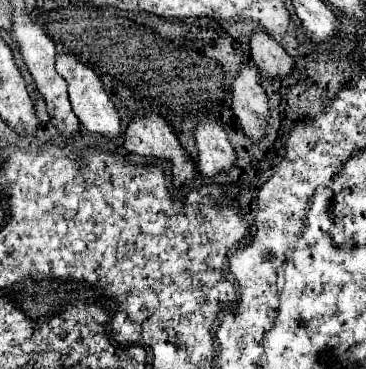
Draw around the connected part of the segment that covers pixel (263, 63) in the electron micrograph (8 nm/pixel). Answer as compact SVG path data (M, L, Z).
M256 30L250 36L250 56L264 78L288 76L294 64L292 56L288 56L284 48L262 30Z

